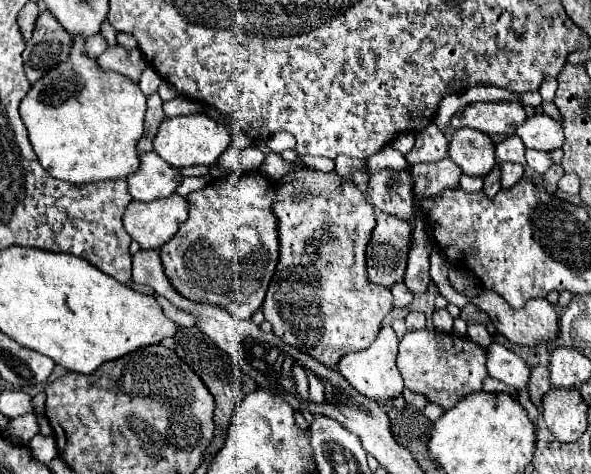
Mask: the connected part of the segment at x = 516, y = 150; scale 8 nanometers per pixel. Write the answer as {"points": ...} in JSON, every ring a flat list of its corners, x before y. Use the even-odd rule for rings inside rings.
{"points":[[511,134,507,140,499,142,495,146,495,154,497,154,499,162,517,162,517,164,525,162,525,156,523,156,525,146,517,134]]}

